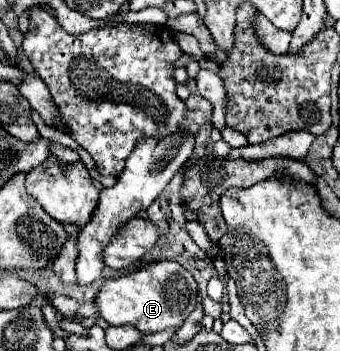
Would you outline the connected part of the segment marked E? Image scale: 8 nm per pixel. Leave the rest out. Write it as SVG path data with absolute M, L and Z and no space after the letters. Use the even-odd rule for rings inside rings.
M162 260L126 276L108 278L94 302L100 310L100 316L110 326L130 324L142 334L156 334L166 328L180 328L184 324L186 316L198 304L198 286L184 266Z

